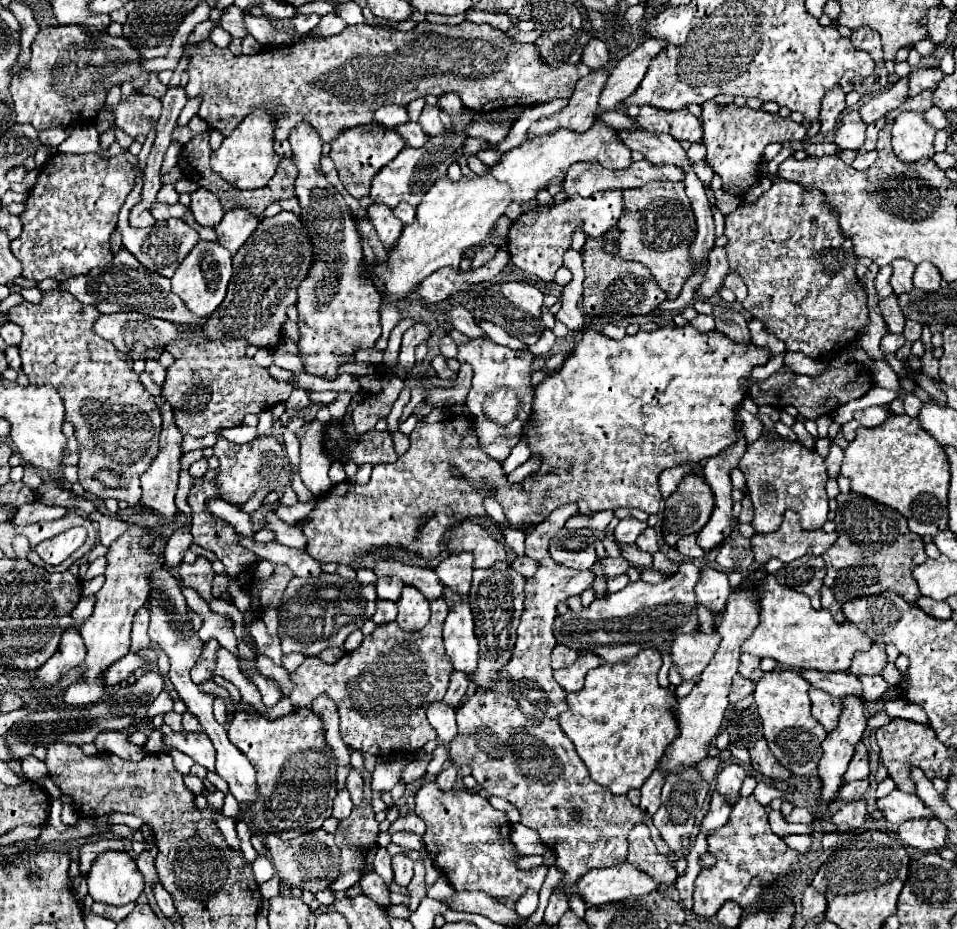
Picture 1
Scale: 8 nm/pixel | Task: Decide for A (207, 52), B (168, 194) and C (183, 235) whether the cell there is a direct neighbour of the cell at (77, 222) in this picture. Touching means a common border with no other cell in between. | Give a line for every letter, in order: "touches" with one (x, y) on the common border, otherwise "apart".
A: apart
B: apart
C: touches (117, 221)

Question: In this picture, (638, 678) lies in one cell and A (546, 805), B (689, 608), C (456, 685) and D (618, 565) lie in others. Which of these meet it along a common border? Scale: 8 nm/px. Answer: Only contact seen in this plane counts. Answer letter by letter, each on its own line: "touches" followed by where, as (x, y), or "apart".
A: touches (579, 755)
B: touches (631, 657)
C: apart
D: apart

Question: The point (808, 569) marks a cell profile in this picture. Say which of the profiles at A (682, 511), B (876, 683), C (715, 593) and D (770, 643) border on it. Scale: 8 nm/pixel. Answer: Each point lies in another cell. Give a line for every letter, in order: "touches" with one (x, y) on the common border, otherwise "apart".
A: apart
B: apart
C: apart
D: touches (802, 593)

